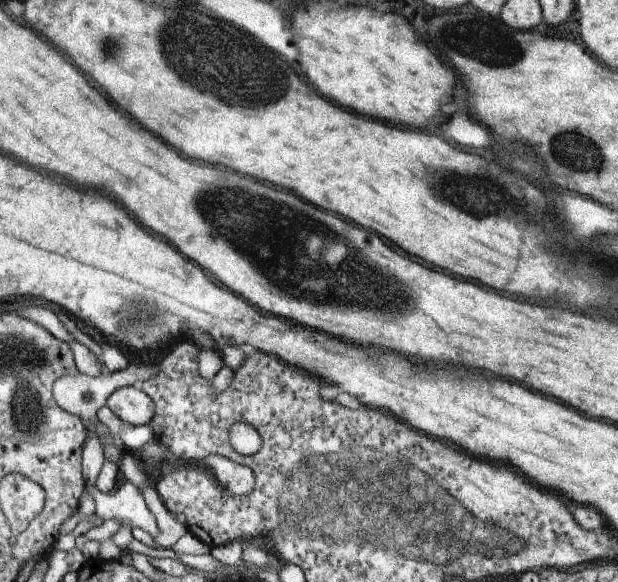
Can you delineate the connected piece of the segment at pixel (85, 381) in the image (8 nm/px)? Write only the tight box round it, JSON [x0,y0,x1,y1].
[53,366,159,435]

